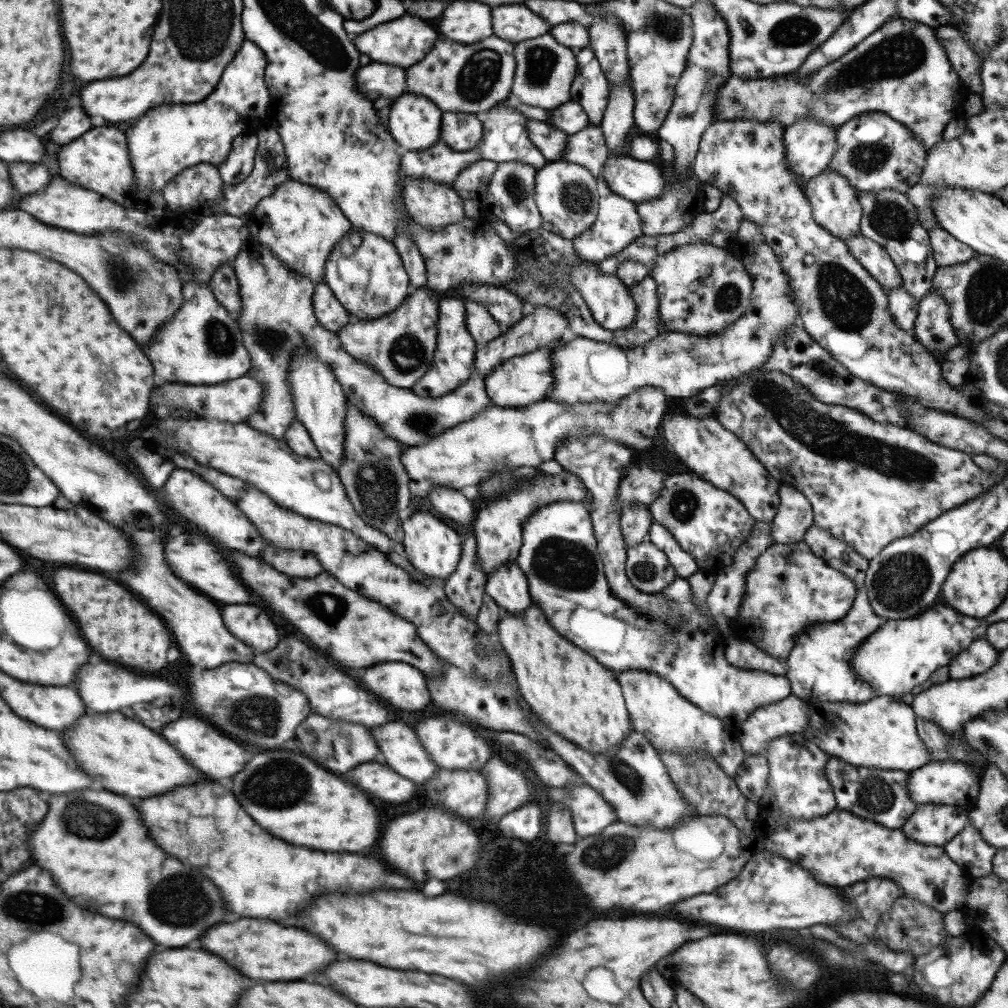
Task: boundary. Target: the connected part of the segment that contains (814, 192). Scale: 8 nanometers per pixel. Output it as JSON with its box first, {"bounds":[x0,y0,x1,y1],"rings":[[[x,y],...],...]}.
{"bounds":[801,169,862,239],"rings":[[[823,169],[817,176],[801,186],[802,193],[809,201],[814,221],[823,227],[831,236],[841,239],[853,236],[859,231],[862,210],[857,202],[855,190],[848,185],[847,179],[832,170]]]}

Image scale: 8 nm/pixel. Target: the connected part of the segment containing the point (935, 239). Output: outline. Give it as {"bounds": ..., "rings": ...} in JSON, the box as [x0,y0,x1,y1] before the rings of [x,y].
{"bounds":[927,227,976,267],"rings":[[[935,227],[927,231],[933,260],[937,267],[951,266],[967,262],[976,255],[976,252],[955,240],[945,230]]]}

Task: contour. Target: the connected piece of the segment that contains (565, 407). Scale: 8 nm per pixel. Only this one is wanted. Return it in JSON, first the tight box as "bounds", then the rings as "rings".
{"bounds":[401,386,666,499],"rings":[[[645,386],[633,395],[623,397],[618,404],[594,401],[557,404],[545,399],[523,407],[485,407],[468,422],[461,422],[419,446],[409,446],[401,452],[410,496],[412,499],[425,498],[434,486],[463,491],[463,486],[477,484],[495,470],[538,467],[541,462],[553,459],[554,448],[567,437],[582,440],[587,436],[605,436],[627,445],[634,452],[643,451],[657,435],[657,427],[666,414],[665,399],[661,389]]]}

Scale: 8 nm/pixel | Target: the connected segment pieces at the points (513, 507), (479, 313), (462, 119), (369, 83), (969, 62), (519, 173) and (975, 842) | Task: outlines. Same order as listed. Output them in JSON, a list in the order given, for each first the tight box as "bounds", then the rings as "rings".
[{"bounds":[473,470,588,574],"rings":[[[569,470],[560,471],[556,474],[538,473],[533,476],[529,486],[517,488],[507,496],[501,496],[493,500],[489,506],[477,512],[477,520],[473,522],[475,539],[474,562],[487,574],[496,569],[496,565],[514,560],[518,555],[518,548],[522,543],[521,525],[526,518],[541,506],[551,505],[551,502],[582,502],[588,491],[584,484]]]},{"bounds":[464,301,499,347],"rings":[[[464,301],[465,326],[473,342],[478,347],[485,346],[490,340],[499,336],[497,320],[478,302]]]},{"bounds":[441,112,481,150],"rings":[[[445,112],[441,116],[441,142],[449,150],[474,149],[481,140],[481,117],[473,113]]]},{"bounds":[355,62,405,101],"rings":[[[373,62],[355,72],[355,84],[367,100],[373,101],[379,96],[399,96],[401,90],[405,90],[405,72],[397,66]]]},{"bounds":[934,25,981,94],"rings":[[[949,25],[936,26],[934,30],[938,43],[943,47],[959,80],[964,86],[968,86],[969,92],[980,94],[981,58],[973,52],[972,46],[966,41],[966,35]]]},{"bounds":[483,162,541,236],"rings":[[[501,162],[497,164],[495,172],[491,175],[486,193],[483,199],[491,210],[491,215],[497,216],[515,236],[525,233],[528,230],[535,230],[540,227],[541,217],[534,203],[534,178],[533,167],[517,162]]]},{"bounds":[942,824,996,877],"rings":[[[967,824],[954,838],[943,844],[942,850],[966,877],[983,877],[992,872],[992,859],[996,849],[983,841],[979,831],[971,825]]]}]

